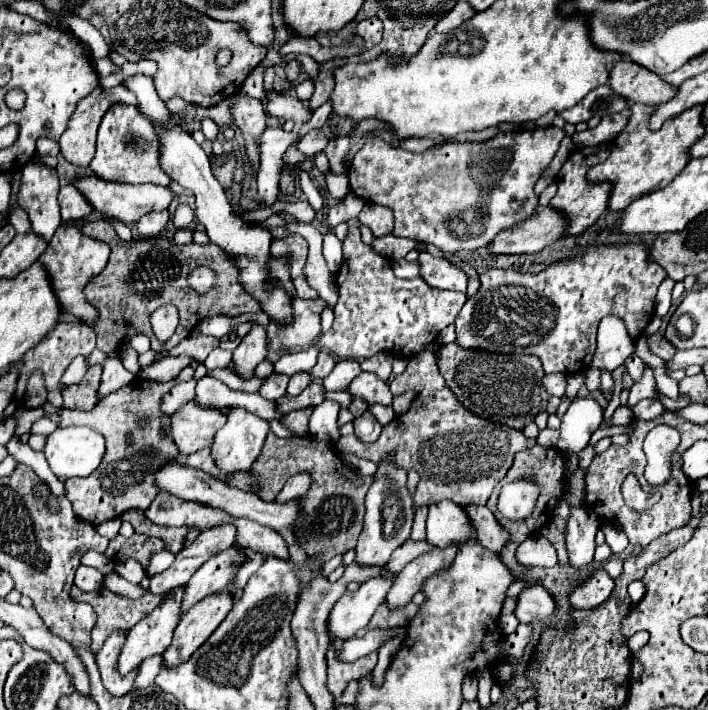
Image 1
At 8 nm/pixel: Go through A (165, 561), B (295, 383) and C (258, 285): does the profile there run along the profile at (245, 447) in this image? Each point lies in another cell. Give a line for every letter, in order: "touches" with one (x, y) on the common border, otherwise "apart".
A: apart
B: apart
C: apart

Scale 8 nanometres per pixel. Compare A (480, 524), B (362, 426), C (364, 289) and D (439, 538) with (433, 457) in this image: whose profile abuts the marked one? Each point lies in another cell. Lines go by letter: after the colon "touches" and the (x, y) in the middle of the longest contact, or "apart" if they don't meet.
A: touches (474, 504)
B: touches (365, 441)
C: touches (415, 353)
D: touches (449, 500)

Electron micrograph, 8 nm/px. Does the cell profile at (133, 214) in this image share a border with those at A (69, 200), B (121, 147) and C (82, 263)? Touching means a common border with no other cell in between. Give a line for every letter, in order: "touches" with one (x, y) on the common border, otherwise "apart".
A: touches (83, 196)
B: touches (131, 183)
C: apart

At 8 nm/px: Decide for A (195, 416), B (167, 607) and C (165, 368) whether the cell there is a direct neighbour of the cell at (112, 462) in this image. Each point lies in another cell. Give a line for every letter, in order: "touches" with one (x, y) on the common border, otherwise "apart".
A: touches (173, 439)
B: apart
C: touches (163, 381)

